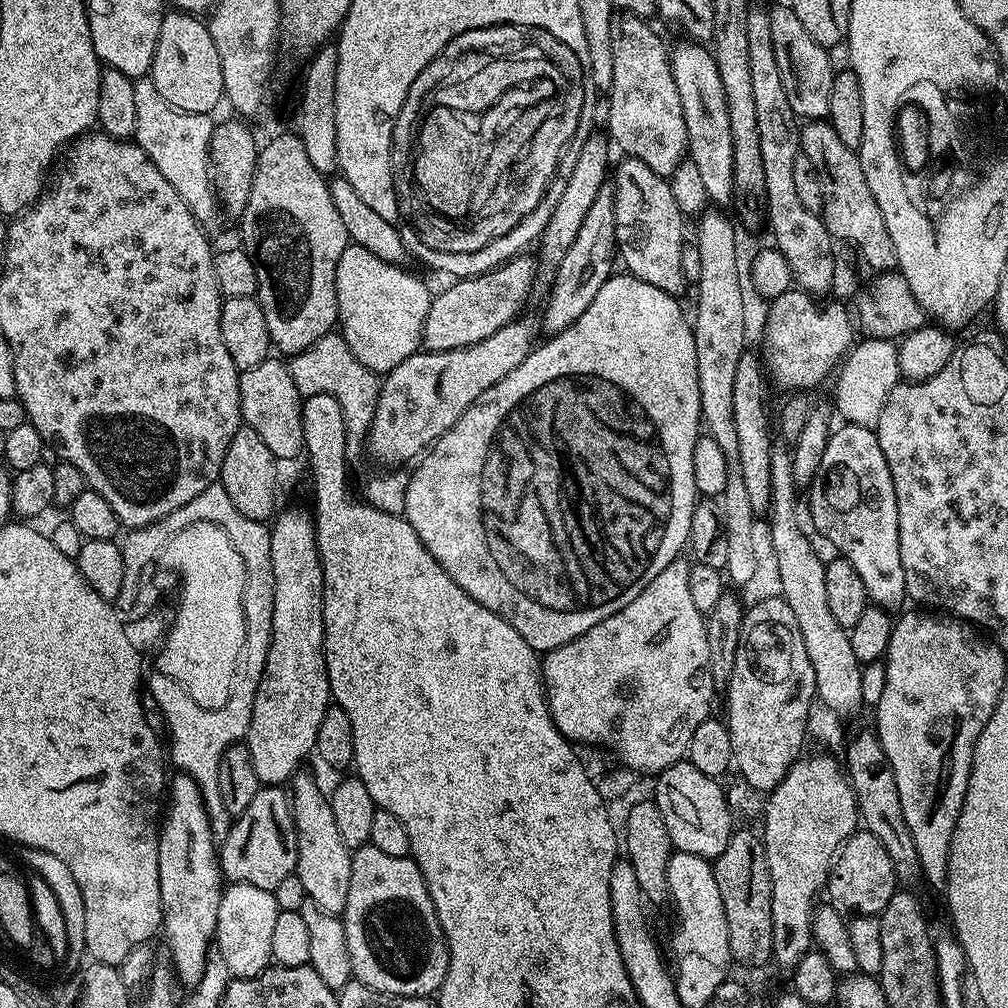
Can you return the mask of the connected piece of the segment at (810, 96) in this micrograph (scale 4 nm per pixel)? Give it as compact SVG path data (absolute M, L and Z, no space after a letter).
M787 3L768 12L770 31L774 41L774 55L778 58L778 70L782 74L782 86L794 114L804 122L820 122L830 110L831 82L834 70L830 66L828 48L814 42L798 14Z

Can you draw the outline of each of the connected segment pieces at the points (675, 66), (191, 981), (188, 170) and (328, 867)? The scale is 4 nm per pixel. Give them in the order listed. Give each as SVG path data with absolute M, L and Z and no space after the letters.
M683 42L677 48L673 47L670 52L672 61L672 73L674 74L674 86L678 86L678 98L682 98L682 118L686 118L686 134L688 135L688 156L694 162L694 166L698 166L698 174L702 178L703 184L706 186L706 194L709 201L717 209L727 209L727 204L731 205L736 199L736 187L734 186L734 138L730 138L730 110L726 106L726 94L722 86L722 74L718 74L718 66L714 62L711 51L703 43L700 42Z
M176 774L176 777L171 777L170 783L166 788L166 807L162 812L162 823L160 826L160 845L158 846L158 878L160 879L160 909L164 915L162 921L162 937L168 943L168 952L172 955L170 961L171 967L174 969L179 983L185 989L191 990L198 986L198 982L202 982L202 970L206 970L206 958L209 952L213 951L214 941L216 938L216 927L218 926L218 906L220 899L226 887L226 881L220 870L220 853L218 851L218 841L216 836L212 833L212 823L208 817L208 811L204 805L204 795L198 786L198 782L194 782L194 778L185 776L183 774Z
M141 78L134 86L134 110L138 117L135 143L158 166L158 171L166 177L166 182L178 190L178 198L190 206L190 214L205 229L211 230L222 217L222 209L214 187L214 177L210 167L208 147L212 141L214 120L203 112L180 112L171 108L158 94L151 78Z
M297 772L290 781L292 817L298 842L294 875L302 882L308 899L318 902L318 906L322 906L322 910L328 914L343 917L346 897L350 895L352 852L338 830L338 822L334 820L331 799L320 789L319 782L314 777L307 776L306 772Z

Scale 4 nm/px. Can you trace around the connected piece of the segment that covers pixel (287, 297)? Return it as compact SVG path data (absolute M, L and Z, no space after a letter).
M288 130L259 149L250 198L238 224L240 236L244 239L244 253L254 262L254 270L258 270L255 297L266 314L266 326L275 351L285 352L280 354L288 358L297 356L337 327L336 271L338 258L342 258L342 250L348 248L350 241L346 226L342 226L342 218L334 207L334 198L330 198L328 180L314 170L306 155L306 146L302 146L302 138L295 131Z

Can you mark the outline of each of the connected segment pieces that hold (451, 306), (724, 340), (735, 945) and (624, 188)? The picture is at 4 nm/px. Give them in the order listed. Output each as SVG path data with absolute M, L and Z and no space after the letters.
M521 254L513 260L500 264L494 270L483 272L481 276L465 276L457 279L449 288L438 291L432 297L430 314L426 314L424 323L424 334L422 344L427 351L445 352L446 350L458 350L466 346L474 346L482 342L482 338L490 338L497 330L502 330L512 320L517 319L525 311L524 303L529 303L532 287L536 281L536 265L538 263L535 255Z
M708 210L695 221L696 236L694 243L698 246L698 255L702 257L702 274L698 281L700 297L696 300L696 320L694 316L694 342L698 358L698 388L700 390L700 418L707 435L718 442L722 454L726 454L728 478L726 490L722 497L722 519L726 529L728 553L723 571L727 579L736 584L748 584L760 568L760 548L756 545L756 524L752 521L754 509L750 494L742 482L742 466L738 462L738 434L734 430L734 374L738 371L738 358L746 350L744 344L744 288L740 285L740 256L736 253L737 225L724 217L720 210Z
M733 831L730 842L726 842L726 850L717 856L712 869L718 882L718 894L722 894L722 906L726 914L726 930L730 934L730 954L737 965L745 964L745 969L762 967L772 960L772 943L774 942L774 926L770 922L770 898L772 897L772 879L768 869L768 859L763 839L752 832Z
M624 156L621 164L614 168L616 180L616 247L619 259L625 264L631 275L637 276L642 282L650 282L650 286L658 286L666 294L674 297L681 295L680 291L686 287L682 274L682 246L686 243L684 236L684 223L686 217L678 210L678 202L674 202L672 185L665 177L654 174L646 162L633 156Z

